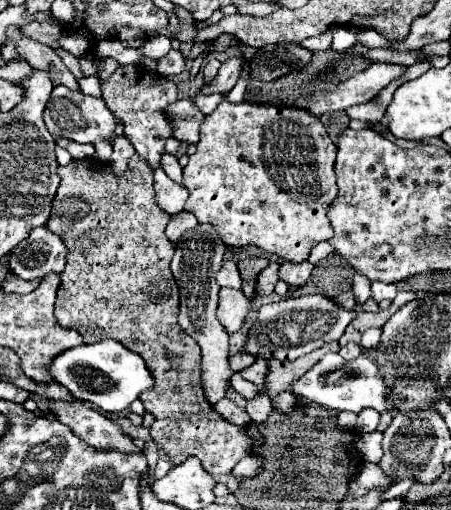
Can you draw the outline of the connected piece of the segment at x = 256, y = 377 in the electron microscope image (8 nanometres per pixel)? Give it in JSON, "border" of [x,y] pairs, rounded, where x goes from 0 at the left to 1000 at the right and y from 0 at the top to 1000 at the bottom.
{"border":[[[581,702],[565,706],[554,722],[537,725],[532,733],[537,741],[545,741],[545,745],[561,749],[568,755],[568,761],[572,761],[572,769],[590,769],[590,733],[594,733],[594,714],[590,714]]]}

